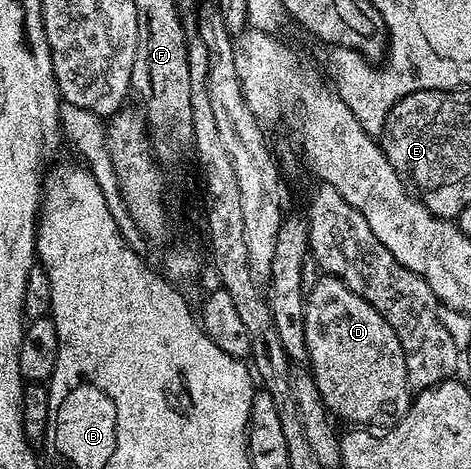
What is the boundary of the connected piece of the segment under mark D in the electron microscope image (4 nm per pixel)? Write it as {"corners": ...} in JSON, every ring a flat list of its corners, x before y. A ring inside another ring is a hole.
{"corners":[[323,276,320,279,312,290,310,287,305,308,305,344,309,369,319,389,320,400,336,419,339,417,351,422,347,424,354,424,359,428,396,426,406,416,413,397,411,385,407,382,405,352,401,348,397,332,393,332,389,320,385,320,385,316,381,316,381,312,377,312,373,304,357,296,357,292,348,288,342,278]]}

